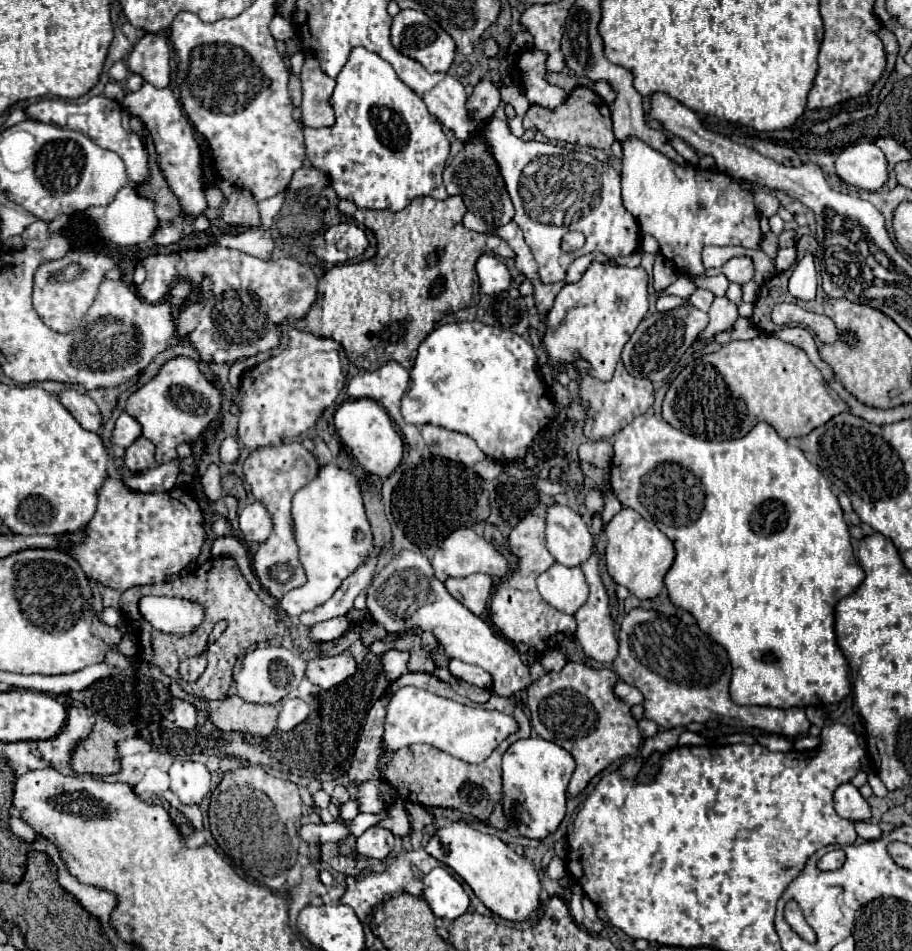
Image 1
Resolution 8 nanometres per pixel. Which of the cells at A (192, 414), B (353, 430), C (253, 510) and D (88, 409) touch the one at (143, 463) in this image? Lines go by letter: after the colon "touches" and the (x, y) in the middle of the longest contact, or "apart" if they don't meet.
A: touches (154, 447)
B: apart
C: apart
D: apart

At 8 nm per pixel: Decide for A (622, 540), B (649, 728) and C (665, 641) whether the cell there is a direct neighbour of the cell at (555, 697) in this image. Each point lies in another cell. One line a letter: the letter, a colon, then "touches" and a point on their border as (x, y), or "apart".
A: apart
B: touches (639, 729)
C: touches (616, 673)

